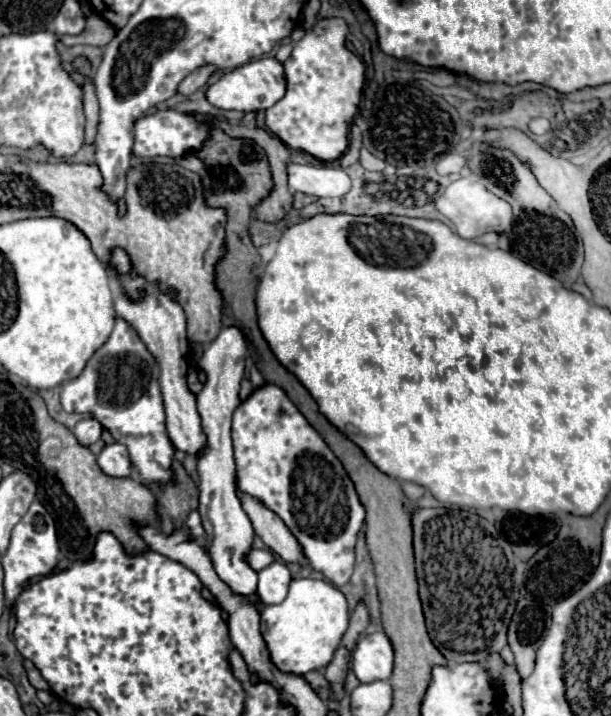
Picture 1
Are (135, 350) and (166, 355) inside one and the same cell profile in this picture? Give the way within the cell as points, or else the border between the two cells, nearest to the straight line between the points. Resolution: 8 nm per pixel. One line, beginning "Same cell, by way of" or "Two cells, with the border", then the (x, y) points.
Two cells, with the border (116, 316), (122, 317), (137, 330), (141, 341), (145, 343), (151, 355), (159, 364), (158, 382), (164, 403), (165, 425), (168, 435)

